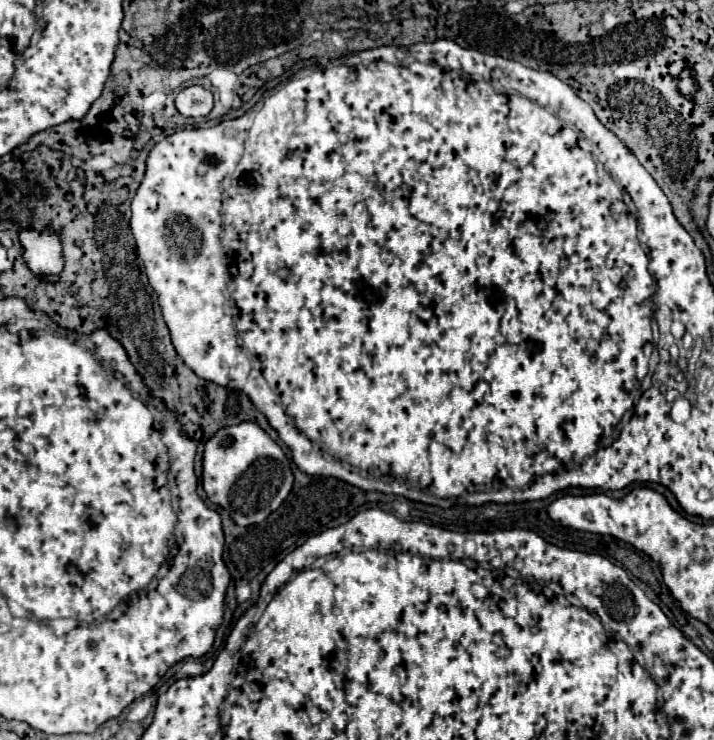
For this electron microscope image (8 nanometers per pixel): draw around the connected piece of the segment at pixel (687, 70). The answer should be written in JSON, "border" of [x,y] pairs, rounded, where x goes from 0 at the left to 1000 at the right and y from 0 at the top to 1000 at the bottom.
{"border":[[[958,91],[958,93],[950,99],[950,104],[947,104],[947,118],[950,118],[952,128],[958,128],[958,131],[966,134],[969,139],[975,139],[978,107],[975,107],[972,91]]]}

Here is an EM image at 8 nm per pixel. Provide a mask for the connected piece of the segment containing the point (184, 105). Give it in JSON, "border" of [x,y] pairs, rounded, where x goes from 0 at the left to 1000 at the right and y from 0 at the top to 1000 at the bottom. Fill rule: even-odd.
{"border":[[[280,115],[261,118],[246,131],[246,147],[258,158],[286,158],[297,150],[297,126]]]}

